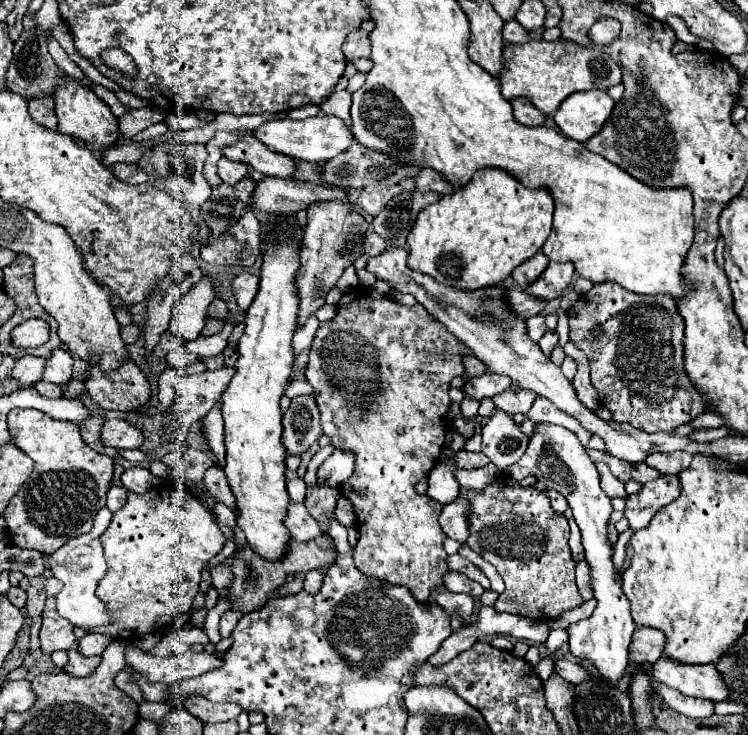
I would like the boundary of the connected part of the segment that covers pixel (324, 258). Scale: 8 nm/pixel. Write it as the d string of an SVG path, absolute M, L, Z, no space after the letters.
M350 200L312 204L312 208L308 208L308 222L300 248L300 268L296 272L296 292L300 294L300 312L296 316L296 328L302 328L306 320L324 304L326 294L334 288L344 268L354 264L358 256L362 256L362 238L366 230L368 220L356 214Z

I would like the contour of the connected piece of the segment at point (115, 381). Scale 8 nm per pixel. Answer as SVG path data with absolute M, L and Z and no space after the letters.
M132 360L108 376L92 364L88 364L88 370L92 376L86 380L86 390L92 402L102 410L132 412L150 400L150 384Z

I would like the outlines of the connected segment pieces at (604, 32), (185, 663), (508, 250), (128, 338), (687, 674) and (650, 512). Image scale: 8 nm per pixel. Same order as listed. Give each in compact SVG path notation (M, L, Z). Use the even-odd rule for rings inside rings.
M602 18L590 28L590 38L596 44L610 44L614 38L618 38L618 22L612 18Z
M126 640L126 664L134 666L138 672L142 672L148 682L162 682L162 684L174 684L184 678L200 676L208 670L216 670L222 664L222 658L208 652L192 652L186 654L172 654L166 658L150 656L138 648L134 648L134 640Z
M482 168L464 188L458 188L454 194L440 198L440 202L418 214L408 234L408 268L428 274L436 282L460 290L476 290L502 284L516 266L540 252L552 230L552 212L554 200L548 190L530 190L504 170Z
M128 324L128 326L120 328L120 336L126 344L134 344L140 338L140 334L142 334L142 330L138 324Z
M662 658L652 666L652 678L680 690L686 696L708 698L712 702L728 700L728 686L724 684L724 678L714 664L688 666Z
M660 476L648 484L638 494L626 498L626 518L630 528L644 528L650 524L652 516L672 500L680 496L678 476Z

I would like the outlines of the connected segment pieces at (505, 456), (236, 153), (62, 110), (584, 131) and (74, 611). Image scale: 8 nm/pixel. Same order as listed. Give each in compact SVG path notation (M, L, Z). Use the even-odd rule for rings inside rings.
M496 410L482 426L482 454L490 458L490 462L506 470L516 464L528 446L528 436L520 432L514 420Z
M252 134L240 138L238 142L234 142L230 146L224 146L222 154L228 160L236 160L236 162L252 166L252 170L256 170L256 172L260 172L264 176L290 178L294 174L294 160L268 150Z
M68 82L64 88L58 88L58 92L54 94L54 102L56 102L56 116L58 116L58 130L72 136L74 140L82 140L86 142L86 146L92 152L102 152L114 146L114 142L120 138L118 132L118 120L116 116L110 112L110 108L88 88L76 84L76 82Z
M604 90L574 92L564 100L564 104L560 104L554 114L554 122L564 136L584 142L600 132L612 108L614 100Z
M92 530L90 534L76 536L76 540L68 540L64 548L58 548L54 554L48 556L48 568L52 570L52 576L64 584L62 592L56 596L58 614L70 620L74 626L80 626L84 630L106 626L112 622L110 614L106 612L106 606L94 594L98 586L98 578L104 578L106 574L106 560L104 560L104 552L102 552L98 538L100 534Z

